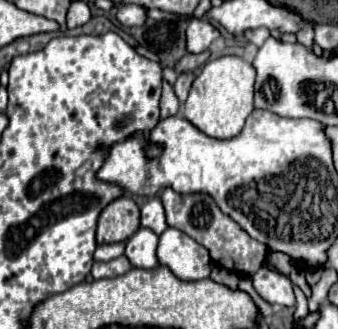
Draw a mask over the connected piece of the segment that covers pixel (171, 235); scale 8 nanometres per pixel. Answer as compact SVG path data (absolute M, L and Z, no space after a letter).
M167 227L165 233L159 237L157 259L159 265L169 267L181 281L207 279L213 269L207 249L173 227Z

